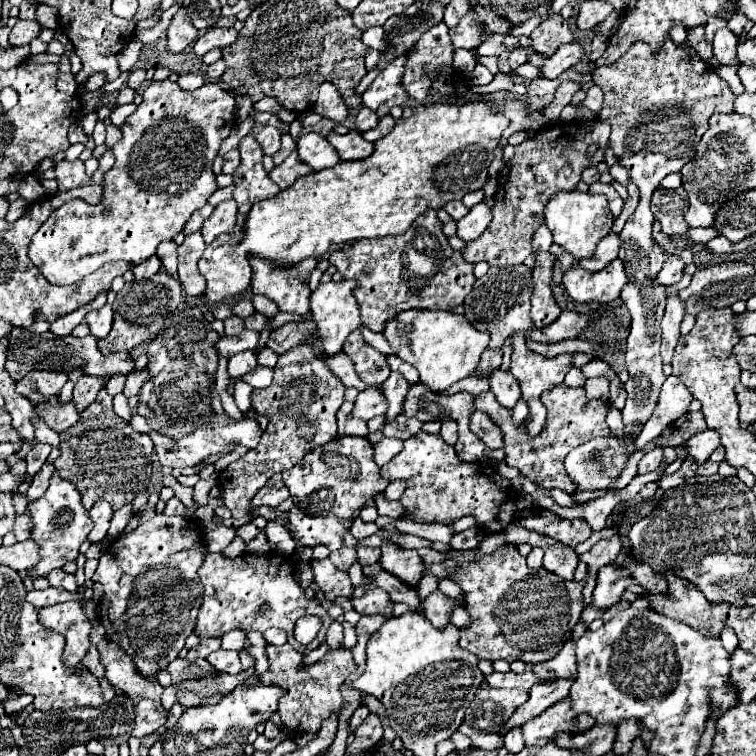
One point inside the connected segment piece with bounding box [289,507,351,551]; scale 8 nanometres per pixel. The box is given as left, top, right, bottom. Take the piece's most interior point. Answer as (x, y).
(311, 530)

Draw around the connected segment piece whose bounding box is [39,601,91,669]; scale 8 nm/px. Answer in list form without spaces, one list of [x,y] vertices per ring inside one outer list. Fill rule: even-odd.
[[[71,601],[71,603],[59,603],[53,607],[45,607],[39,611],[39,619],[45,627],[61,633],[67,639],[65,651],[61,657],[63,665],[71,669],[77,667],[91,647],[89,643],[91,623],[81,611],[81,603]]]

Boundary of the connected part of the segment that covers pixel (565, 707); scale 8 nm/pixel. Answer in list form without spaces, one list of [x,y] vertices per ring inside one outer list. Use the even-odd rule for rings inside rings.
[[[565,697],[559,703],[545,709],[533,721],[525,723],[521,727],[525,745],[543,747],[543,745],[551,743],[559,731],[567,731],[567,733],[575,735],[575,733],[583,733],[595,725],[595,723],[591,723],[591,719],[587,719],[587,715],[571,715],[569,703],[571,701]]]

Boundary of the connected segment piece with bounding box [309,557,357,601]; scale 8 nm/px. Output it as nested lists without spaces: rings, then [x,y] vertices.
[[[311,559],[309,561],[313,569],[313,579],[319,585],[319,589],[325,593],[325,599],[333,601],[335,597],[351,597],[357,587],[349,581],[347,571],[337,569],[331,559]]]

